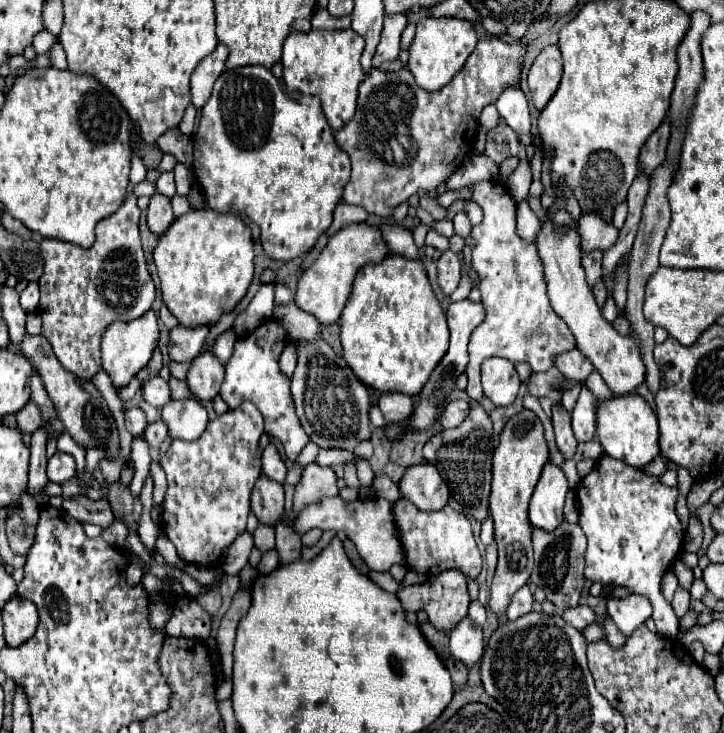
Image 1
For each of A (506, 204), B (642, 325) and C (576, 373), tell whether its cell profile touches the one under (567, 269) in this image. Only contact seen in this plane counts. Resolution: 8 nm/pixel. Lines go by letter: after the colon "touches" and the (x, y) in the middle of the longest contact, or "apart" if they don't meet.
A: touches (549, 299)
B: touches (644, 363)
C: touches (586, 357)

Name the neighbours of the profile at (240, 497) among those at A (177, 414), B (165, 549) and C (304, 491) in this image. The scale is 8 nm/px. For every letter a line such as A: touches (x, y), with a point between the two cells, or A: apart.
A: touches (193, 439)
B: touches (173, 544)
C: apart

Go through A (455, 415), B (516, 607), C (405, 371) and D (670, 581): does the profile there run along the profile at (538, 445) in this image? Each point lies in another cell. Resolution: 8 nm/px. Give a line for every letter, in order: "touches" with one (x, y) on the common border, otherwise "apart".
A: apart
B: touches (510, 602)
C: apart
D: apart

